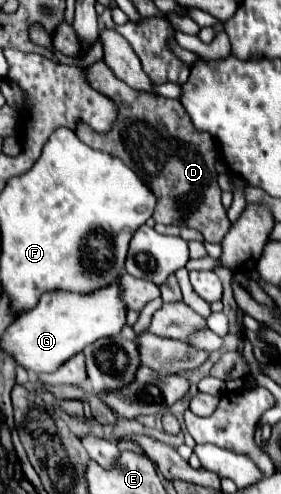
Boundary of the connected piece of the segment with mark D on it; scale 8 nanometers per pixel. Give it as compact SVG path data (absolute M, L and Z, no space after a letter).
M104 60L92 64L88 68L88 80L90 84L106 94L108 98L112 98L118 106L118 120L116 124L112 126L112 130L104 136L104 134L96 134L96 132L78 132L76 128L76 134L78 138L88 144L90 148L96 148L96 150L102 150L102 152L108 152L110 156L114 158L120 158L128 168L136 170L138 178L150 188L150 192L154 192L158 204L154 208L154 222L160 222L160 224L176 224L176 226L186 226L186 228L194 228L198 232L202 232L204 240L208 242L220 242L226 232L230 230L230 222L226 218L226 210L224 206L220 204L220 186L218 186L218 180L216 180L216 156L214 156L214 140L210 138L210 134L206 132L198 132L184 106L180 104L180 100L174 100L174 98L164 98L164 96L158 96L158 94L150 94L150 92L134 92L134 88L130 88L128 84L122 84L122 80L118 80L114 76L114 72L110 72L110 68L106 66Z

